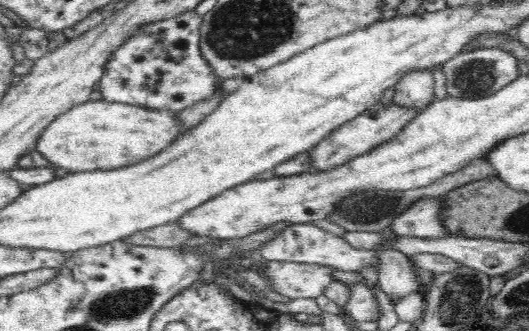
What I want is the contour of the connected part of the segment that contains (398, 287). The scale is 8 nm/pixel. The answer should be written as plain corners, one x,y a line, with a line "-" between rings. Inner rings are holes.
395,249
373,250
379,257
378,286
393,303
411,292
420,291
415,267
408,256

